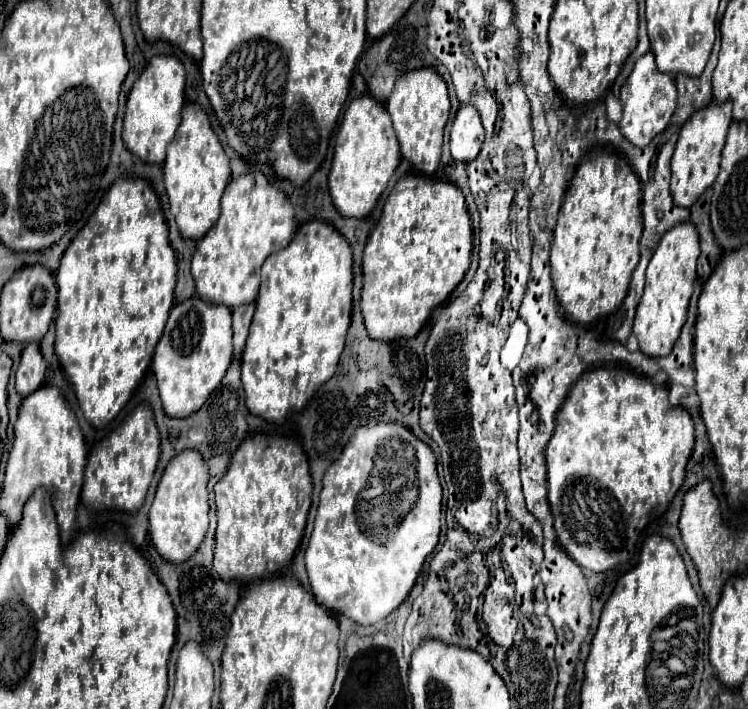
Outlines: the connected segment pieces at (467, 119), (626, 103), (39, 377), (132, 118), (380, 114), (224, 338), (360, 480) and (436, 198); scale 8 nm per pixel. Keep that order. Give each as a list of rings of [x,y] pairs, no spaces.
[[[463,105],[451,125],[451,155],[457,161],[473,161],[481,151],[485,131],[479,111],[471,105]]]
[[[647,53],[635,63],[635,67],[623,87],[621,87],[619,99],[621,99],[625,115],[619,123],[619,129],[621,129],[623,137],[627,137],[627,141],[631,141],[635,147],[645,147],[651,143],[651,139],[655,135],[665,131],[665,127],[671,121],[671,115],[675,113],[675,107],[677,107],[675,81],[671,75],[659,73],[659,69],[655,65],[655,57],[651,53]]]
[[[37,343],[25,345],[21,353],[21,363],[15,375],[15,389],[21,397],[27,397],[29,393],[37,391],[43,385],[45,377],[45,361],[39,351]]]
[[[157,55],[149,61],[141,77],[135,81],[129,97],[123,121],[123,143],[129,153],[137,155],[143,163],[163,165],[165,149],[173,141],[181,121],[181,109],[185,103],[185,69],[177,57]]]
[[[369,93],[353,99],[343,113],[343,121],[335,137],[335,153],[329,173],[329,193],[335,209],[339,209],[343,217],[367,217],[375,209],[377,199],[385,191],[399,161],[399,143],[383,103],[375,101]]]
[[[197,295],[183,303],[175,303],[151,362],[167,417],[189,417],[199,411],[225,377],[231,359],[231,309],[211,305]]]
[[[377,423],[371,427],[359,427],[351,441],[345,445],[341,457],[337,459],[337,463],[331,465],[331,469],[327,469],[325,477],[323,477],[323,489],[321,489],[321,497],[319,497],[319,509],[317,509],[317,517],[315,517],[315,529],[309,541],[309,547],[305,551],[305,563],[307,563],[307,573],[309,573],[309,583],[311,583],[311,593],[315,597],[315,601],[319,605],[323,605],[323,609],[333,611],[333,613],[341,613],[345,617],[349,617],[351,621],[359,623],[359,625],[373,625],[381,619],[385,619],[387,615],[391,615],[409,595],[409,591],[413,589],[419,571],[423,567],[425,557],[435,549],[437,541],[439,541],[439,529],[441,529],[441,483],[439,483],[439,475],[437,475],[437,461],[433,451],[429,449],[429,445],[425,445],[423,441],[419,441],[407,427],[399,425],[399,423]]]
[[[409,173],[401,177],[383,209],[383,215],[367,239],[363,253],[363,291],[361,311],[365,327],[377,341],[411,339],[427,323],[429,315],[445,303],[451,291],[463,281],[465,271],[471,265],[473,251],[473,229],[471,217],[465,207],[463,193],[449,181],[435,177]]]

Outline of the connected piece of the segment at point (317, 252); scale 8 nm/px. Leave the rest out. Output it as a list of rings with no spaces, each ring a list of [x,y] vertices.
[[[309,221],[301,225],[287,249],[281,249],[279,253],[273,253],[265,259],[261,269],[257,309],[241,357],[241,381],[245,389],[245,401],[247,409],[253,415],[259,415],[269,423],[281,425],[291,411],[301,411],[319,391],[319,387],[333,377],[351,323],[351,265],[353,259],[347,239],[325,221]]]

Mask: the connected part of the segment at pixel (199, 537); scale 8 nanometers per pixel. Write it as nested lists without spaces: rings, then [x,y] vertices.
[[[191,449],[179,453],[167,465],[157,485],[155,501],[149,511],[149,537],[165,561],[171,561],[177,565],[179,561],[187,561],[187,557],[195,555],[195,549],[199,549],[209,529],[207,481],[209,481],[207,465],[203,457],[199,457],[199,453]]]

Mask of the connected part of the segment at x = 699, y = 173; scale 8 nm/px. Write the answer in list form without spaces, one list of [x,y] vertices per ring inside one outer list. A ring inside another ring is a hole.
[[[711,103],[697,111],[681,129],[675,153],[671,159],[671,197],[679,207],[691,207],[709,189],[719,173],[721,151],[725,147],[725,135],[731,125],[731,103]]]

